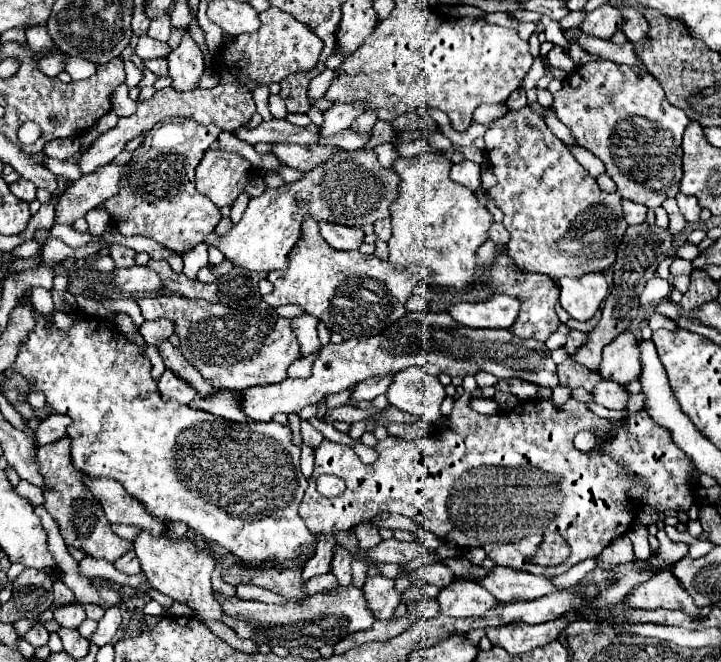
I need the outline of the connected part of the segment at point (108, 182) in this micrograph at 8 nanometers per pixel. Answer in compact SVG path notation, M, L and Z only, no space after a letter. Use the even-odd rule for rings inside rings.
M107 163L105 167L83 175L79 181L73 181L55 207L55 223L73 225L73 221L83 217L89 209L115 197L123 173L125 165Z

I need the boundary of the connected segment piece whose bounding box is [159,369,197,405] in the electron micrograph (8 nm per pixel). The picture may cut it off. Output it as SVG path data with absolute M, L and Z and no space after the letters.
M167 369L161 375L159 391L161 391L163 399L175 399L183 405L187 405L189 401L193 401L197 397L197 393L193 393L193 389L189 389L189 385L185 385L185 381L181 381L181 377L177 377L171 369Z

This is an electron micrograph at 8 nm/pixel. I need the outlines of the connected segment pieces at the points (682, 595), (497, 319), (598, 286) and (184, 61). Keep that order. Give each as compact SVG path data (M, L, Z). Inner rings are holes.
M671 571L657 573L645 585L633 589L633 593L625 599L625 605L637 609L677 609L687 615L697 615L703 609L695 605L693 597L689 597L685 589L681 589L681 583L677 583Z
M491 295L483 301L461 301L453 303L447 309L451 317L467 327L481 329L507 329L519 311L519 301L507 295Z
M585 273L581 277L561 277L561 307L577 321L591 319L609 293L603 273Z
M189 31L185 33L179 47L171 51L167 61L169 61L169 75L173 79L171 87L175 91L183 93L183 91L193 91L199 87L199 79L205 71L205 63L203 63L203 55L201 55L197 43L191 39Z

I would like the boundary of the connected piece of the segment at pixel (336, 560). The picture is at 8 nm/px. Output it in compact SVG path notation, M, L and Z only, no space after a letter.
M335 543L331 573L337 577L339 585L349 585L351 583L351 561L353 561L353 557L349 557L349 551L345 547L341 547L339 543Z

